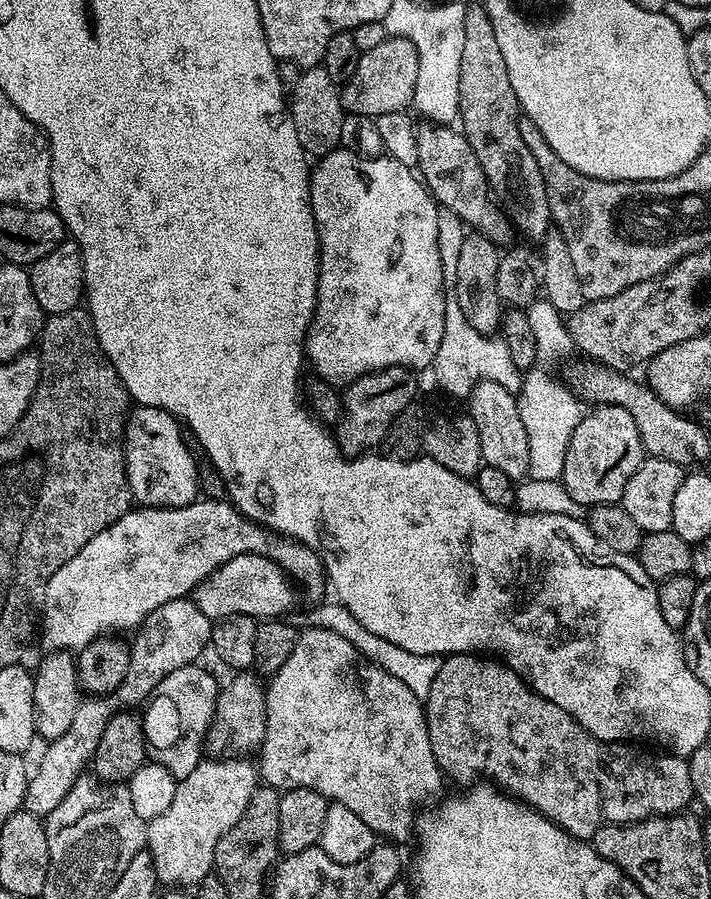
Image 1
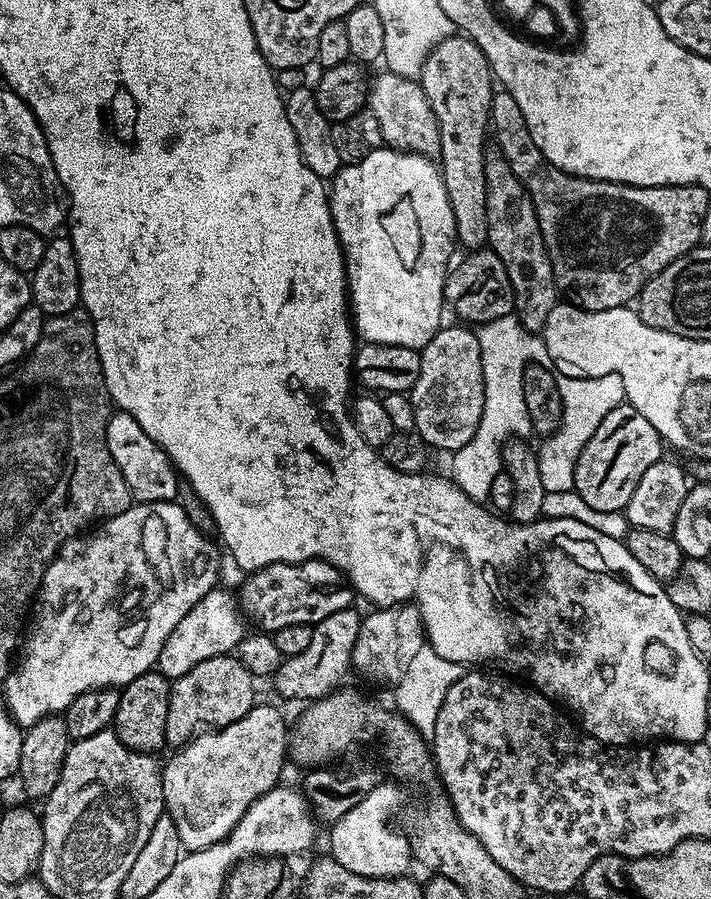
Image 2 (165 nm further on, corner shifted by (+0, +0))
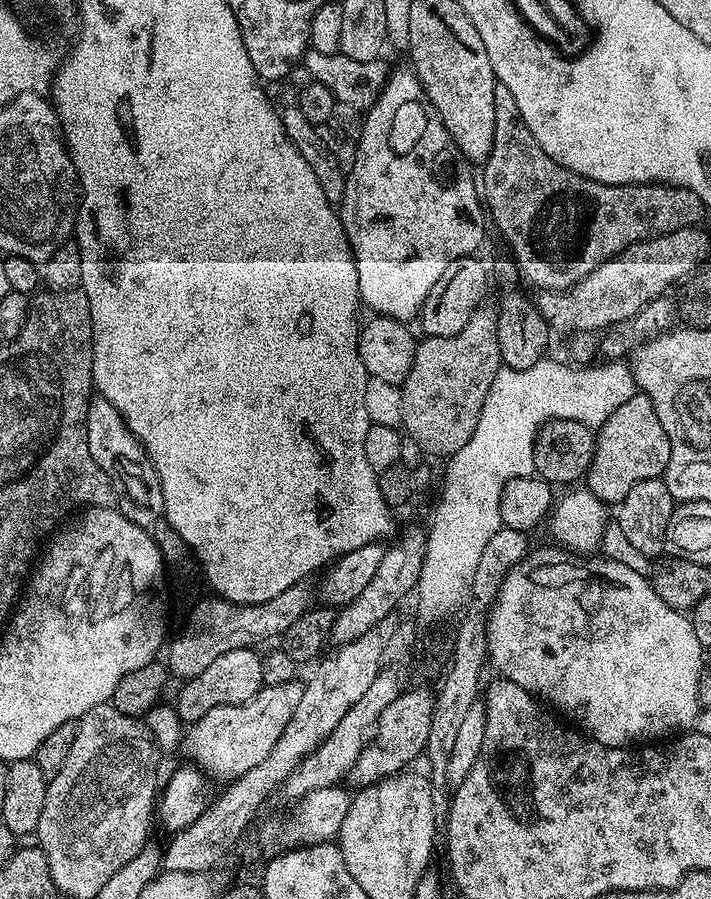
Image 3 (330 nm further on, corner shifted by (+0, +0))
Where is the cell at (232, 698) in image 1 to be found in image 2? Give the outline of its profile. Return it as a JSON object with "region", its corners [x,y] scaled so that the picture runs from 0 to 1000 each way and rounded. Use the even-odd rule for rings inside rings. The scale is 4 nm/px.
{"region":[[[491,674],[464,683],[464,687],[453,687],[453,692],[440,697],[436,719],[430,719],[425,727],[406,730],[394,737],[385,760],[397,773],[428,774],[432,770],[439,770],[437,778],[450,779],[485,760],[484,751],[495,743],[494,727],[498,725],[509,689],[508,682],[501,682],[498,677],[499,675]]]}

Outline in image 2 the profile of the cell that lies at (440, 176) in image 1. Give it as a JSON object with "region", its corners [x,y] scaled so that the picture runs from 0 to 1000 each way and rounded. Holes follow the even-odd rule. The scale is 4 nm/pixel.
{"region":[[[534,78],[530,85],[525,83],[522,86],[518,95],[518,113],[515,120],[523,130],[532,133],[536,154],[544,164],[589,169],[592,174],[601,174],[603,176],[617,175],[619,141],[616,140],[616,131],[610,131],[610,122],[594,100],[589,88],[567,86],[565,82]]]}

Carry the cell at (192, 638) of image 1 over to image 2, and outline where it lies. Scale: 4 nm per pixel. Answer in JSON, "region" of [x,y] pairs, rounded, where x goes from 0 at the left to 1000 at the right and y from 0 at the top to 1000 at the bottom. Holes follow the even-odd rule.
{"region":[[[314,652],[298,654],[270,675],[267,683],[245,696],[239,710],[233,710],[228,719],[228,727],[219,733],[219,743],[243,758],[256,754],[256,750],[267,750],[267,745],[273,745],[278,736],[290,736],[290,732],[331,726],[346,706],[343,694],[346,686],[338,679],[333,664],[328,660],[325,663]]]}

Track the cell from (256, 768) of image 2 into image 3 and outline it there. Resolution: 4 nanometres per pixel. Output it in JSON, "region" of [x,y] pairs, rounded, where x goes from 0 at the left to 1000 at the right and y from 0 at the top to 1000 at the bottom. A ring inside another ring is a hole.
{"region":[[[415,755],[391,763],[373,763],[343,783],[301,785],[295,794],[274,802],[266,809],[270,811],[257,815],[256,836],[270,844],[266,846],[278,851],[283,859],[300,864],[331,865],[346,861],[346,857],[363,852],[363,848],[373,845],[380,834],[385,834],[385,828],[397,821],[397,814],[425,776],[426,766],[426,760]]]}

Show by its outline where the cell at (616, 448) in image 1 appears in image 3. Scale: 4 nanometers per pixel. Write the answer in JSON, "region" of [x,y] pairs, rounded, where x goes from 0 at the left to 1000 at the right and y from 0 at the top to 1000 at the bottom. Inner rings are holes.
{"region":[[[896,438],[886,447],[875,447],[838,481],[838,499],[827,519],[824,542],[851,561],[866,563],[897,536],[932,531],[941,514],[942,487],[937,487],[937,478],[931,478],[923,453],[911,440]]]}

